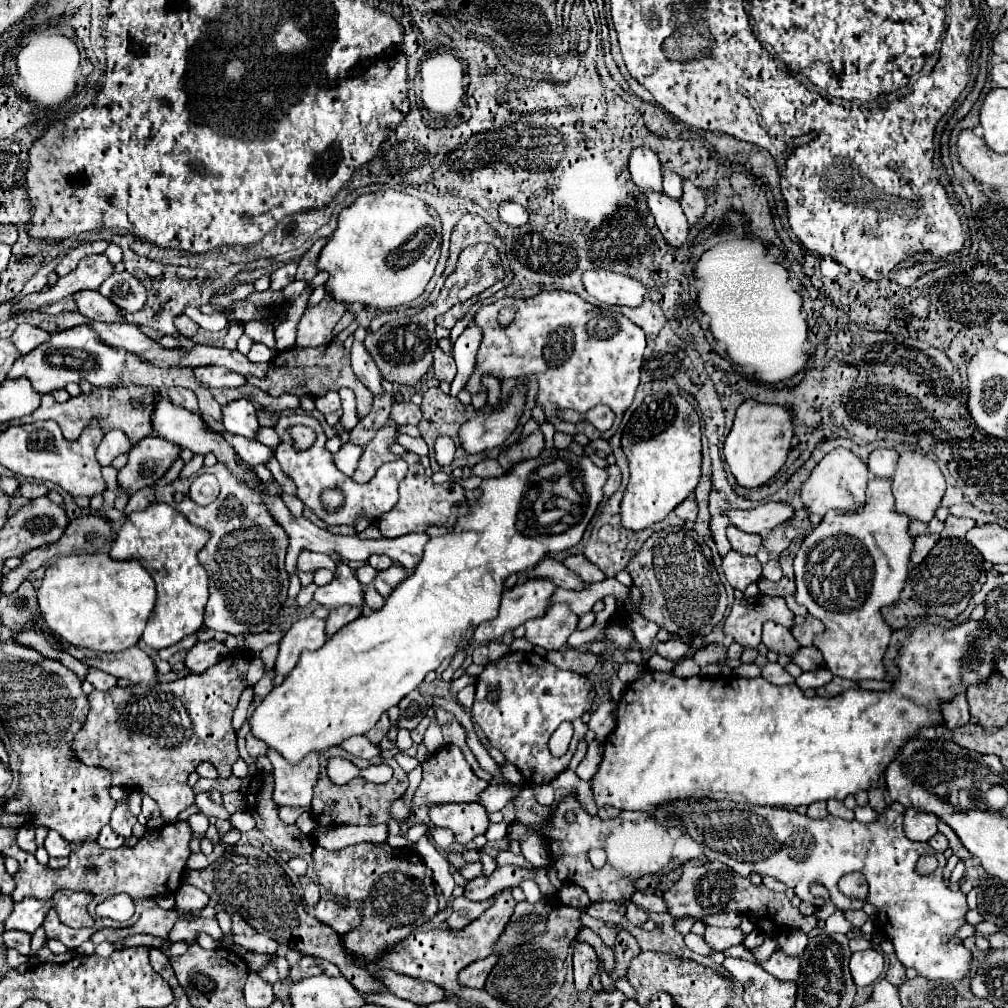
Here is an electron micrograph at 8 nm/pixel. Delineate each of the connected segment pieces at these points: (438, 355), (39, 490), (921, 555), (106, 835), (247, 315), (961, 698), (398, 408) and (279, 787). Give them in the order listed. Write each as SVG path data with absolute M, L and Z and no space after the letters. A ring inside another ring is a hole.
M435 349L433 353L433 373L439 381L447 381L451 383L455 379L455 361L451 355L443 353L441 349Z
M23 481L21 485L19 485L19 493L23 495L23 497L27 497L27 499L37 499L37 497L43 497L43 495L47 495L47 487L45 485L41 485L41 483L29 483L29 481Z
M919 535L919 537L915 537L913 551L911 551L911 563L919 565L927 557L927 553L935 547L935 543L937 543L937 539L931 537L931 535Z
M105 825L103 829L101 829L101 833L99 833L99 839L97 839L97 843L101 845L101 847L105 847L105 849L113 849L113 847L119 847L119 845L123 845L123 837L119 837L109 825Z
M237 301L231 307L235 311L235 321L239 321L239 323L251 321L255 317L255 311L257 311L257 305L251 305L251 303L245 303L245 301Z
M959 691L951 701L943 701L941 705L943 719L947 723L947 729L955 729L959 725L965 725L969 721L969 709L967 709L967 699L965 693Z
M411 401L393 403L391 421L395 421L399 427L403 427L403 425L419 425L419 421L421 421L421 409L417 405L413 405Z
M269 751L267 757L273 763L275 805L309 807L313 799L313 789L319 781L317 755L313 753L311 757L305 757L303 765L287 765L287 761L283 761L283 757L279 757L275 751Z

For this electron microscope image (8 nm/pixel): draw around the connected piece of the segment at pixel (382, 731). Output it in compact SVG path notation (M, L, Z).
M385 712L381 715L379 721L375 725L373 729L368 731L365 736L371 743L375 743L375 745L379 745L379 741L383 739L383 737L389 731L389 717L388 714Z

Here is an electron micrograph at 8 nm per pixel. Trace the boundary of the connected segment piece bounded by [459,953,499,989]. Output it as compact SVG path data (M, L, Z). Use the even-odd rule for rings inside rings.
M491 953L487 959L481 959L481 961L475 961L471 965L467 965L461 973L459 973L459 983L461 985L467 985L467 987L475 987L475 989L481 989L485 985L485 979L487 979L487 973L493 969L493 965L497 963L497 953Z

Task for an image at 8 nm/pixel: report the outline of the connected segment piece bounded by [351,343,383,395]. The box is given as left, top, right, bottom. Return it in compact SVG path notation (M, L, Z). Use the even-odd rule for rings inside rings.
M353 343L353 351L351 351L351 367L355 371L355 375L359 377L359 381L373 393L373 395L383 395L383 387L381 387L381 373L375 367L371 355L365 351L363 343Z

